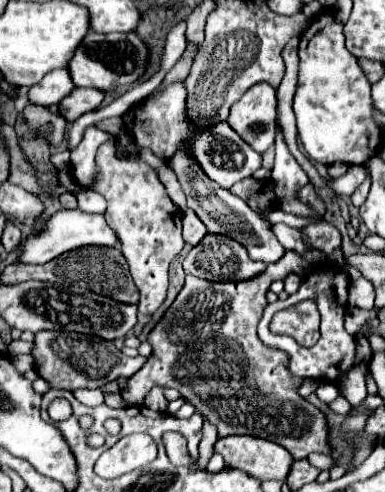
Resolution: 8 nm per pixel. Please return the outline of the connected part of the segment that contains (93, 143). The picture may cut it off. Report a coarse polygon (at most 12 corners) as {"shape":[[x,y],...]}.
{"shape":[[91,126],[71,150],[71,174],[81,188],[97,182],[95,152],[111,134]]}

